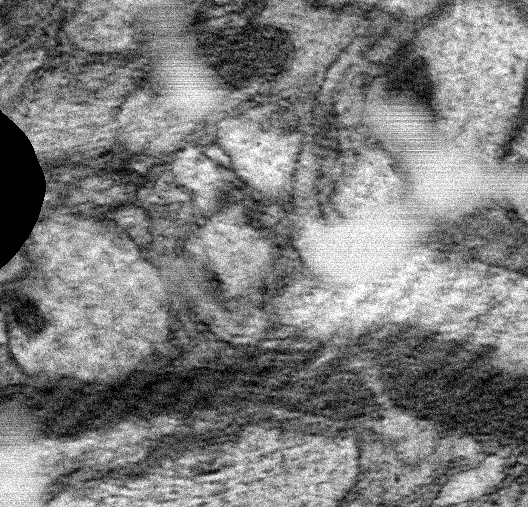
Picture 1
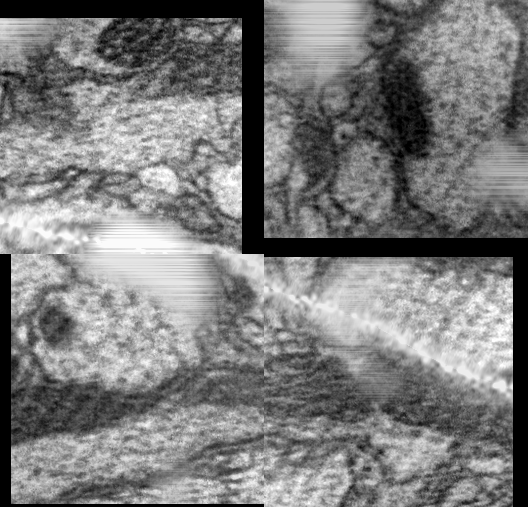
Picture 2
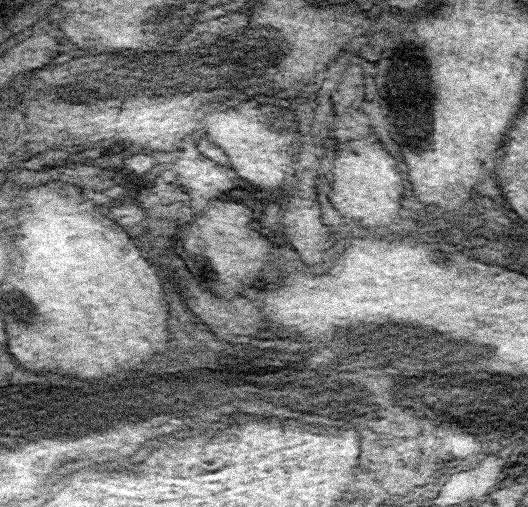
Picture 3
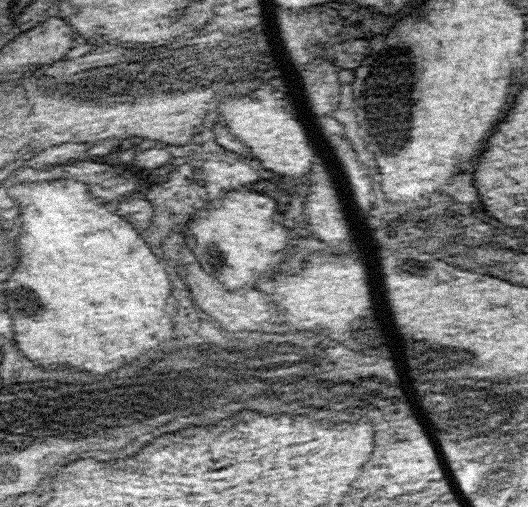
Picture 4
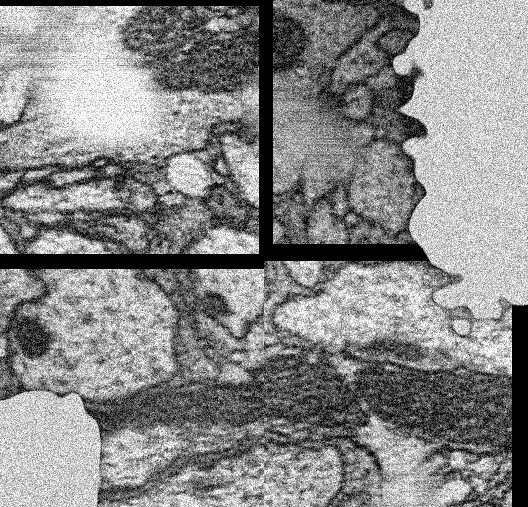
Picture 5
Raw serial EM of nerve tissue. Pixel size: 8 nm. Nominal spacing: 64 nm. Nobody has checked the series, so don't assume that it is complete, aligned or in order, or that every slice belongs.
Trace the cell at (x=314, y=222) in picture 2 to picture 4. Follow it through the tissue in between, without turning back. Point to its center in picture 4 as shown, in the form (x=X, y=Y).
(x=326, y=207)

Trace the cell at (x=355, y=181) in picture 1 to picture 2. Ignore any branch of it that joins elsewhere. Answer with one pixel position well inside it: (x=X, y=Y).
(x=366, y=186)

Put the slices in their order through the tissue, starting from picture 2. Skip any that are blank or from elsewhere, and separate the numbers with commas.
2, 5, 1, 3, 4

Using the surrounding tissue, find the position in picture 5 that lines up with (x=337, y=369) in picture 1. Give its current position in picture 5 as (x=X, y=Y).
(x=320, y=376)

